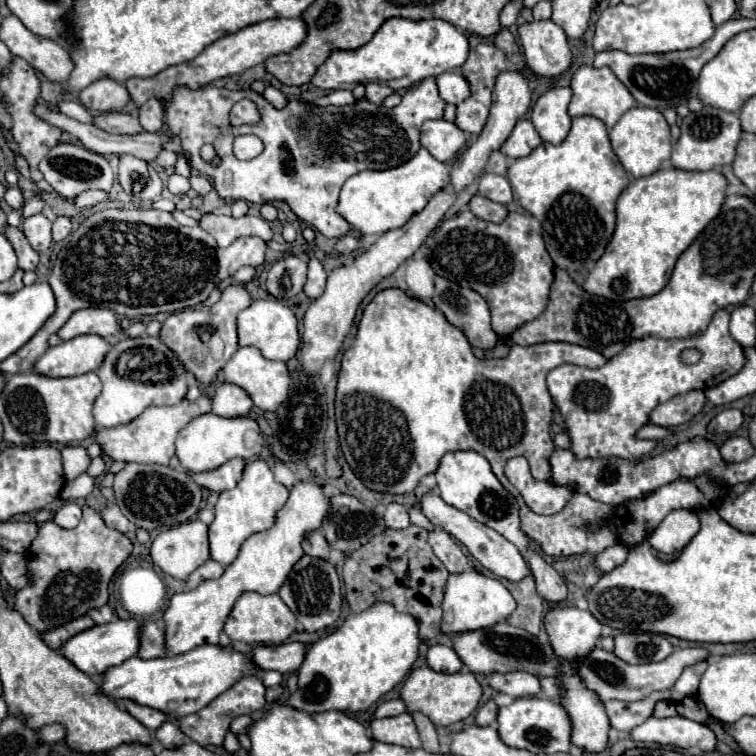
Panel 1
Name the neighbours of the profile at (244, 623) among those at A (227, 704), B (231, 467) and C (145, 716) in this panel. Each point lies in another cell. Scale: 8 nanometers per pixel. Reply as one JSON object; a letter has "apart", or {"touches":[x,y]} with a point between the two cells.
{"A":"apart","B":"apart","C":"apart"}

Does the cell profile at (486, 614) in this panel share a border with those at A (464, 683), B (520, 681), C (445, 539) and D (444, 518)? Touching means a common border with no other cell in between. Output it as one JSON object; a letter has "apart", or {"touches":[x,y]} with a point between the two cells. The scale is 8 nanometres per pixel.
{"A":"apart","B":"apart","C":{"touches":[461,570]},"D":{"touches":[495,576]}}

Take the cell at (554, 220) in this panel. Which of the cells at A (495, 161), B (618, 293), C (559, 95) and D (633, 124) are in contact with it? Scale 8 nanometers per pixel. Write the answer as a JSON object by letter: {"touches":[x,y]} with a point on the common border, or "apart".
{"A":{"touches":[508,167]},"B":{"touches":[613,230]},"C":{"touches":[565,136]},"D":{"touches":[617,156]}}

